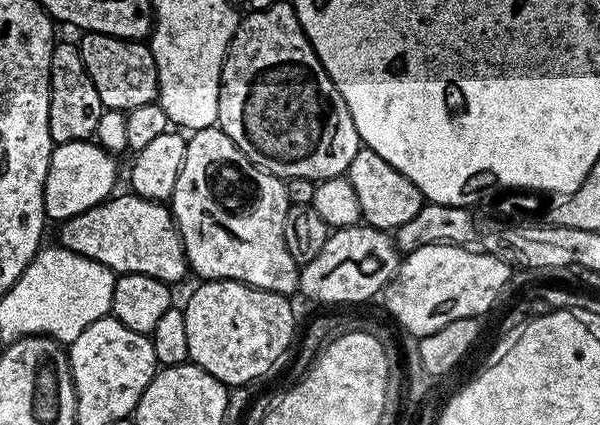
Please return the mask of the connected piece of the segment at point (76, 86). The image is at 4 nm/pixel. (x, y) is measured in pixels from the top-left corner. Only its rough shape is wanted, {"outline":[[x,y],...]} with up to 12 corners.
{"outline":[[54,43],[49,133],[88,140],[103,109],[76,43]]}

